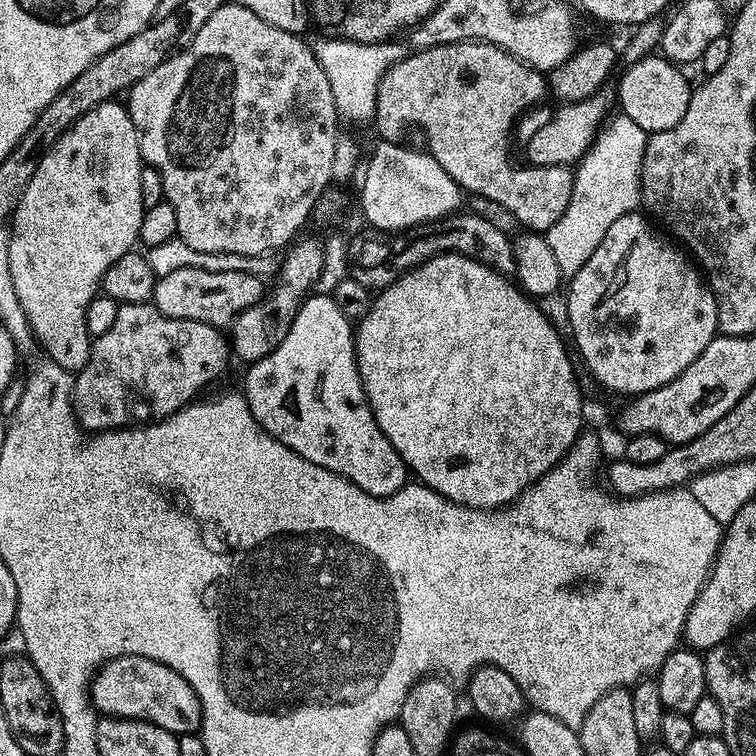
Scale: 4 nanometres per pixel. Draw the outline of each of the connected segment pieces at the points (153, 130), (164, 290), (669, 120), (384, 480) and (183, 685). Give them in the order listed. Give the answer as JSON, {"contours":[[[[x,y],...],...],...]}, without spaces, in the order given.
{"contours":[[[[225,2],[221,8],[214,10],[214,14],[210,14],[210,18],[206,18],[206,26],[202,26],[202,30],[194,34],[190,43],[175,54],[169,55],[158,66],[154,66],[154,70],[150,70],[150,74],[146,74],[146,78],[138,81],[127,93],[126,107],[140,135],[141,161],[147,167],[158,170],[158,174],[162,174],[164,199],[170,202],[170,206],[174,206],[174,214],[178,214],[176,235],[186,242],[186,246],[194,246],[194,250],[207,252],[263,256],[275,253],[275,248],[287,249],[301,235],[300,227],[312,220],[312,211],[318,198],[334,180],[332,171],[338,139],[338,113],[334,102],[334,90],[326,78],[326,70],[322,70],[313,45],[307,44],[304,39],[303,35],[278,30],[278,26],[262,22],[262,18],[246,10],[246,6]]],[[[174,270],[174,274],[166,274],[156,281],[152,292],[151,303],[155,304],[162,314],[170,318],[186,318],[214,325],[223,329],[242,310],[254,306],[265,296],[266,284],[263,279],[245,272],[207,272],[206,270]]],[[[653,54],[643,56],[641,60],[633,60],[627,65],[624,73],[621,71],[620,85],[614,88],[614,96],[618,101],[619,111],[629,116],[642,130],[649,134],[670,130],[682,122],[686,115],[686,106],[690,106],[690,98],[694,91],[693,85],[683,76],[681,69],[663,55]]],[[[312,294],[296,311],[290,334],[266,358],[247,365],[242,391],[248,400],[252,417],[282,446],[294,450],[306,462],[322,466],[366,490],[371,496],[389,496],[404,487],[409,479],[404,459],[390,446],[390,438],[382,434],[362,386],[356,365],[356,333],[353,321],[338,310],[331,295]]],[[[119,656],[107,660],[92,677],[90,689],[93,709],[101,717],[118,716],[122,720],[147,720],[162,730],[177,734],[196,732],[200,727],[202,706],[198,694],[182,678],[162,662],[141,656]]]]}

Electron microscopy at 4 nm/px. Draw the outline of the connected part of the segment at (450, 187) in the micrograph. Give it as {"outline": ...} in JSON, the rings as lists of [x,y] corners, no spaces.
{"outline":[[[380,142],[362,168],[364,189],[360,192],[360,208],[369,229],[380,234],[404,234],[422,224],[432,224],[445,216],[453,215],[461,207],[462,189],[438,166],[438,162],[427,150],[415,152],[400,144]]]}

